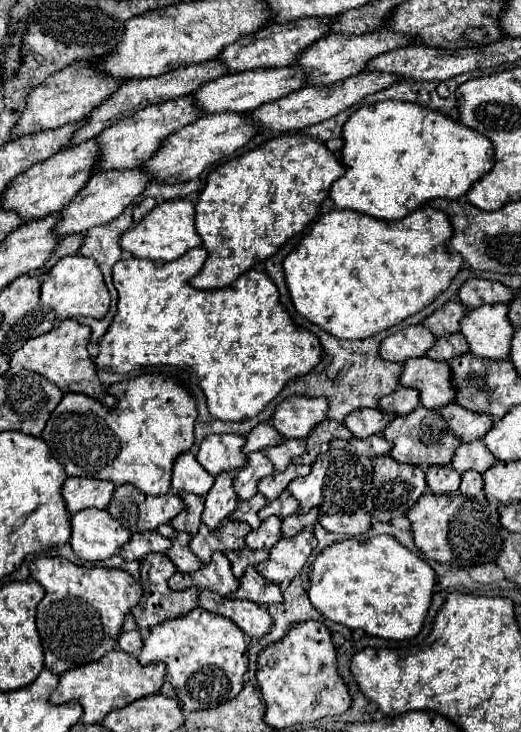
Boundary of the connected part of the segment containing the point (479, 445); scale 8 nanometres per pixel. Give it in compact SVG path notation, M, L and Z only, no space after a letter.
M471 441L471 443L463 443L455 455L453 455L453 461L451 461L451 467L459 473L463 471L487 471L491 465L495 465L495 457L491 455L491 451L487 451L485 443L483 441Z

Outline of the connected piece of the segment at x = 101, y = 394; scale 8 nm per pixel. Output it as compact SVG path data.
M65 319L61 321L53 331L41 335L41 337L35 337L35 339L29 339L19 351L13 353L11 357L11 367L9 367L9 375L21 371L21 369L29 369L29 371L35 371L35 373L41 373L43 377L47 377L49 381L57 383L57 387L63 391L63 393L71 393L73 389L69 389L71 383L79 383L83 381L83 391L93 395L95 399L99 399L103 405L107 407L115 407L117 405L117 399L107 395L107 391L103 389L99 377L97 377L97 369L95 369L95 363L87 351L87 343L89 343L89 337L91 337L91 329L87 325L81 325L73 319Z

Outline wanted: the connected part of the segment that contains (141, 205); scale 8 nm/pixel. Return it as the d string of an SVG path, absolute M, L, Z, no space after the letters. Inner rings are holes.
M145 197L145 199L141 199L137 205L135 205L135 209L133 209L133 221L135 223L139 223L153 207L157 205L157 201L153 199L153 197Z

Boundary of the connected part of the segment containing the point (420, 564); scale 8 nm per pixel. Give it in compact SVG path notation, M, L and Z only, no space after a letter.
M377 535L365 541L347 539L341 543L333 543L331 547L327 547L327 551L317 555L309 579L309 599L325 619L341 623L349 629L363 629L367 635L393 641L411 639L421 631L427 611L431 607L435 587L435 571L419 555L411 553L391 535Z

